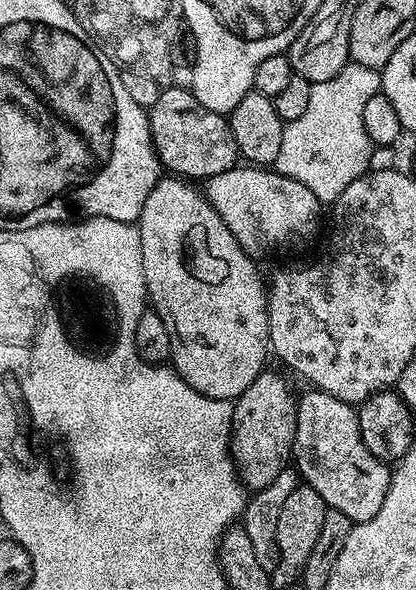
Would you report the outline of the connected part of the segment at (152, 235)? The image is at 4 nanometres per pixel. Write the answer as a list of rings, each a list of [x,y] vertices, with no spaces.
[[[163,178],[160,179],[157,186],[145,198],[145,206],[141,210],[137,221],[139,237],[141,238],[141,258],[143,259],[143,269],[145,270],[145,286],[147,287],[147,299],[150,307],[169,326],[169,338],[171,339],[171,358],[170,363],[173,365],[176,374],[183,379],[193,390],[205,394],[214,400],[229,400],[234,402],[249,386],[259,377],[260,372],[264,371],[263,364],[269,360],[269,314],[267,313],[267,288],[265,280],[259,277],[259,268],[254,259],[247,255],[247,251],[229,234],[229,226],[221,222],[221,214],[213,210],[213,206],[203,195],[202,191],[194,183],[188,182],[183,178]]]

